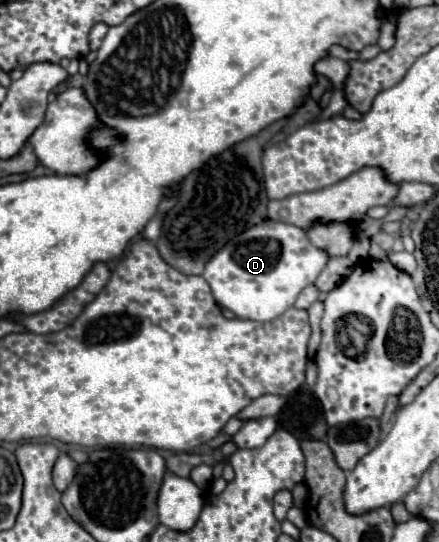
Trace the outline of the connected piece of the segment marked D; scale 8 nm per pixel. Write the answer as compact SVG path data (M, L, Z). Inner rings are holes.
M266 219L232 237L214 253L206 263L202 277L208 281L214 299L236 317L272 321L294 305L298 293L318 279L326 263L328 255L322 249L316 249L300 227Z

